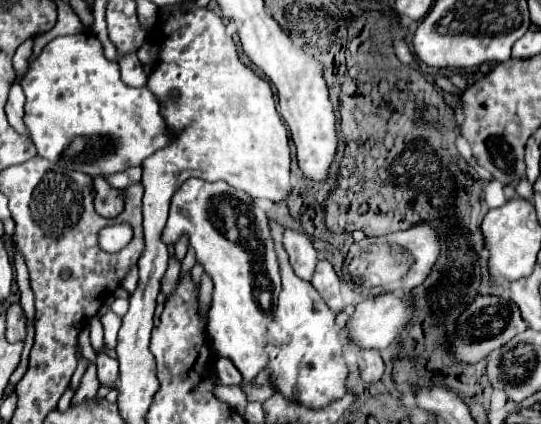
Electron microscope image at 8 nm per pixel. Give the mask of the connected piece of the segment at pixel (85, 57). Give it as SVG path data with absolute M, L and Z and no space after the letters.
M76 33L52 39L22 79L26 95L24 123L38 155L86 175L124 171L170 141L160 105L148 87L134 89L122 83L118 63L104 57L94 33Z

